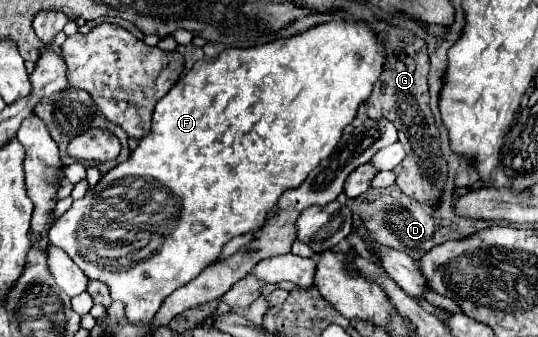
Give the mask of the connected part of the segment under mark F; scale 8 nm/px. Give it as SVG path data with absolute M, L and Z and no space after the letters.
M327 23L313 27L297 37L273 41L269 45L259 45L253 49L225 49L219 53L219 57L213 59L201 59L197 61L191 71L173 85L173 89L155 105L153 111L153 123L149 135L139 139L139 145L135 151L131 151L129 159L113 167L109 173L105 173L95 187L89 187L83 199L73 201L71 209L63 213L63 217L57 219L53 229L49 229L49 241L55 247L61 247L75 265L81 267L81 271L87 275L89 281L101 281L109 287L109 295L113 301L125 303L125 315L131 321L149 321L153 319L153 313L161 307L163 299L173 293L177 287L189 283L205 265L219 259L221 249L227 241L231 241L237 235L259 231L265 221L269 209L279 201L283 191L297 189L307 175L319 165L321 159L329 157L333 153L335 145L339 143L343 129L355 119L357 107L361 101L365 101L377 81L377 75L381 75L385 61L383 45L377 41L377 35L369 29L367 23Z

